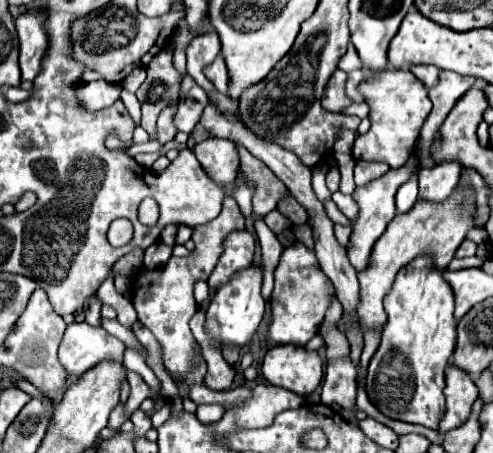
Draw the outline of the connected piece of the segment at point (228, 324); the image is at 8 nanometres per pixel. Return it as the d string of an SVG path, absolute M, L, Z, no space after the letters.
M251 265L239 269L225 285L221 285L207 309L207 331L211 337L219 337L221 343L235 343L243 347L249 343L253 333L257 331L263 315L265 315L265 299L261 297L263 283L263 265Z

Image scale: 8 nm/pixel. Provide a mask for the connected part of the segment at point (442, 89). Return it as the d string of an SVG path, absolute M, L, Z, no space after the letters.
M441 71L439 83L429 89L429 97L433 101L433 109L423 123L421 135L419 135L419 157L421 165L435 165L429 157L429 147L433 143L433 137L437 137L439 125L445 121L447 113L453 109L453 105L463 97L463 93L475 83L475 77L457 75L451 71Z

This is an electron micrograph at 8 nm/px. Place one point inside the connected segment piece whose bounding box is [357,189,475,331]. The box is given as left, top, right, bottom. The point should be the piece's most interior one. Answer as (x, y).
(434, 230)

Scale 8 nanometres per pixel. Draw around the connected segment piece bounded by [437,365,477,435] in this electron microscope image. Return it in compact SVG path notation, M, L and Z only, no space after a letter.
M449 365L445 371L443 393L447 399L447 409L437 429L439 435L459 427L465 421L465 417L471 413L471 405L477 399L477 389L475 389L471 375L465 369L459 369L455 365Z

